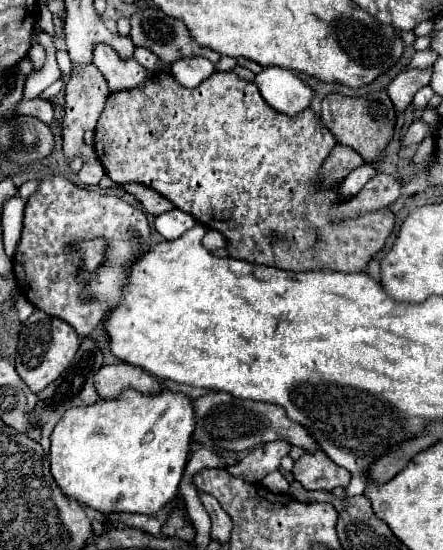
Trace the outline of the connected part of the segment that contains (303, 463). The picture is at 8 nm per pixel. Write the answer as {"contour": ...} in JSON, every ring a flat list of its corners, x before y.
{"contour":[[323,450,315,454,303,454,293,468,293,476,307,490,333,490,337,486,345,488,351,480,349,470,337,466]]}

